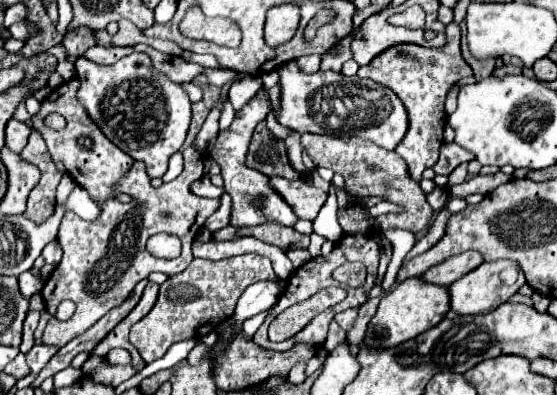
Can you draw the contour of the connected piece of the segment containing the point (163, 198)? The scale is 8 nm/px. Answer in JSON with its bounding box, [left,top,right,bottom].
[42,146,220,348]

